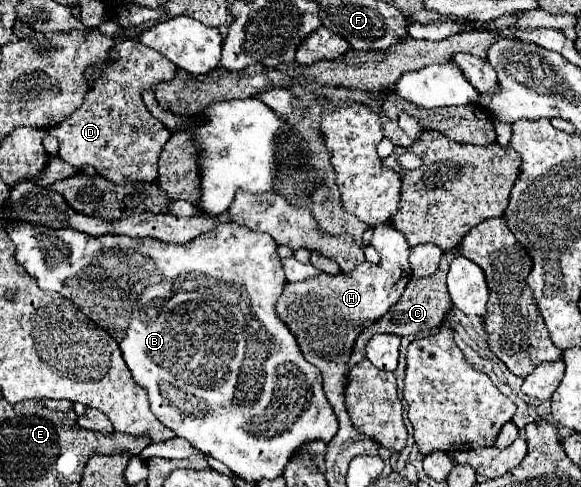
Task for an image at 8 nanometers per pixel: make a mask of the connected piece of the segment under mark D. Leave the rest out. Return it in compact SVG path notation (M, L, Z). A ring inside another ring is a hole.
M132 39L118 41L112 55L116 55L116 59L112 59L112 63L104 67L100 79L92 83L84 103L64 119L64 123L52 127L60 141L58 155L78 169L94 167L98 175L112 183L148 183L156 179L156 161L171 132L148 113L140 95L160 81L170 81L176 73L176 65L158 51Z

